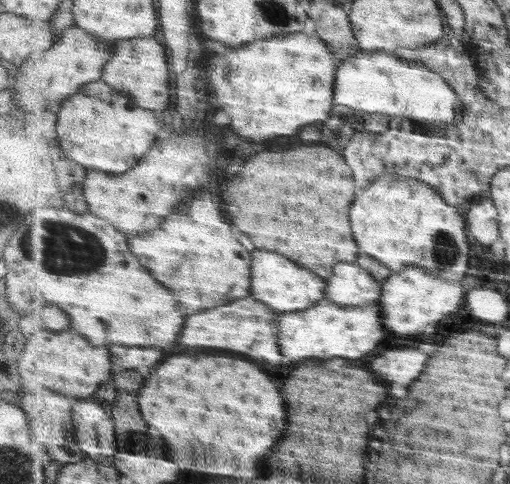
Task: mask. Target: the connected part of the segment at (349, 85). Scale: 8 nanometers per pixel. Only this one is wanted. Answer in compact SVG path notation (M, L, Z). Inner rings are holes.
M363 51L339 67L335 85L338 105L350 105L368 114L404 116L424 125L457 126L466 117L461 95L427 65L402 60L389 52Z

